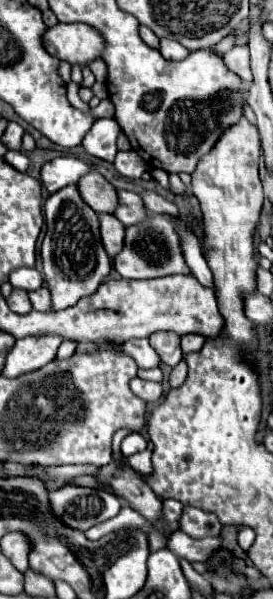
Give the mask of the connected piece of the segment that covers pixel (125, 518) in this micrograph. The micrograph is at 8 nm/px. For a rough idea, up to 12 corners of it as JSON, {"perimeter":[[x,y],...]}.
{"perimeter":[[123,506],[115,518],[85,532],[89,540],[99,540],[121,528],[141,528],[151,524],[137,510]]}

